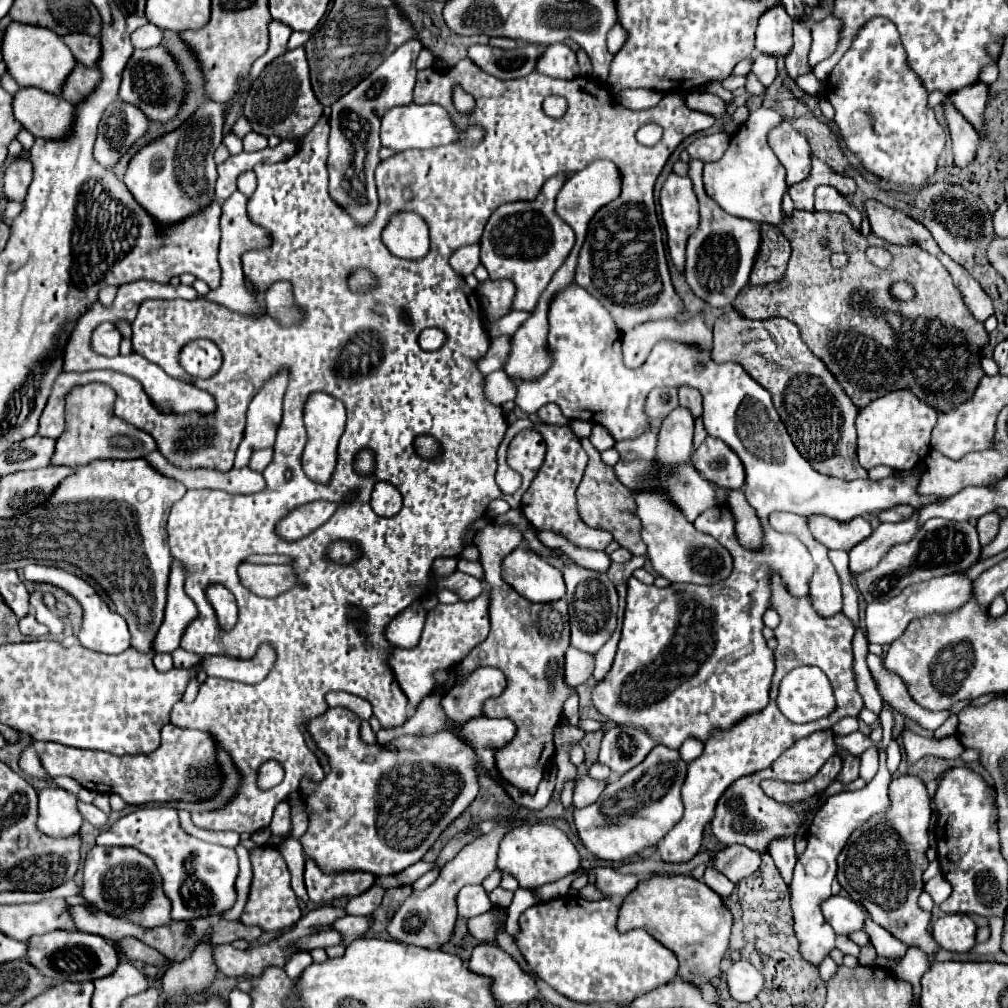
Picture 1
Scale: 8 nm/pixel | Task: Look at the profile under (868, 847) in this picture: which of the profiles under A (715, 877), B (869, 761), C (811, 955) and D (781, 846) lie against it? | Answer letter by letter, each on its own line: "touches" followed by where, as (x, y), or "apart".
A: apart
B: apart
C: touches (861, 824)
D: apart

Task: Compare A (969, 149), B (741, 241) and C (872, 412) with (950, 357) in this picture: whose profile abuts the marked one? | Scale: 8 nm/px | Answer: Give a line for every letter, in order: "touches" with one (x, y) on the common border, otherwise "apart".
A: apart
B: touches (738, 293)
C: touches (902, 388)

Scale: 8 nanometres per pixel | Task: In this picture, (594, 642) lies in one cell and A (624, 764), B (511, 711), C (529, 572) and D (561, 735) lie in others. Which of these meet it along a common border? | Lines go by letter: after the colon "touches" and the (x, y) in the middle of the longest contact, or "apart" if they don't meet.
A: apart
B: touches (568, 621)
C: touches (564, 582)
D: apart

